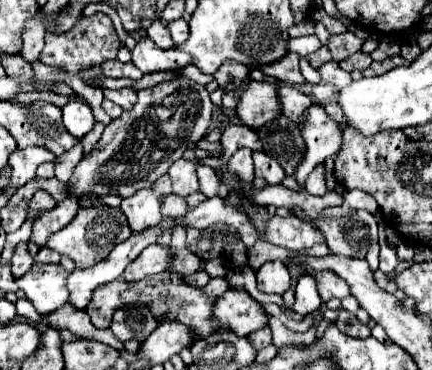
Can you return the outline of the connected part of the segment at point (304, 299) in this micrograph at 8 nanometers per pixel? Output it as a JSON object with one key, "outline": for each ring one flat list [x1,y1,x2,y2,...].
{"outline":[[301,275,297,287,295,287,295,305,293,309,305,317,321,307,321,295,317,293,317,281,311,275]]}

